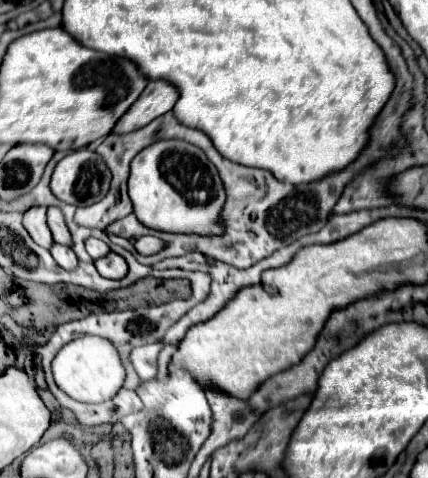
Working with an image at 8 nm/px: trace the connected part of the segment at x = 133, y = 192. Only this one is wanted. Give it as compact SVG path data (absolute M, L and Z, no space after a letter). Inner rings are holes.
M158 140L146 146L134 160L128 180L128 194L136 218L154 230L222 234L218 214L226 200L216 166L206 154L184 140Z

